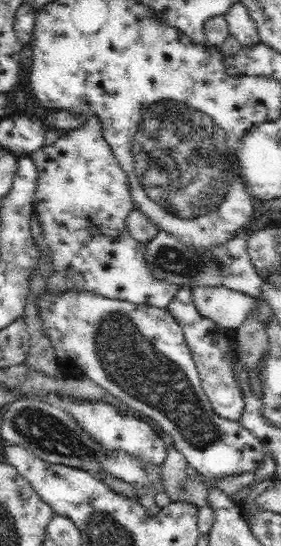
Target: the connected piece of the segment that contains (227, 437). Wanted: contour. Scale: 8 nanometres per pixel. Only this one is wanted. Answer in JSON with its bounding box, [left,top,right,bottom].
[40,289,264,483]

